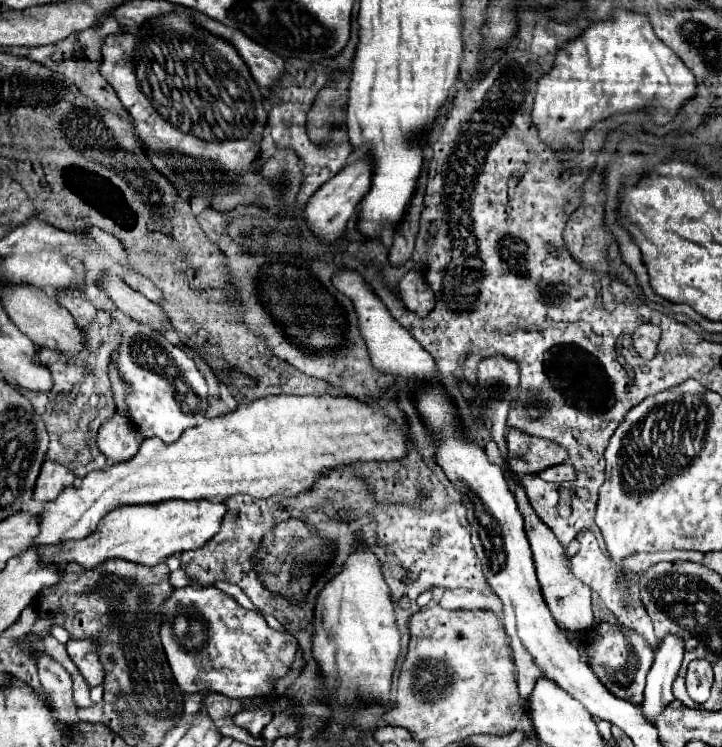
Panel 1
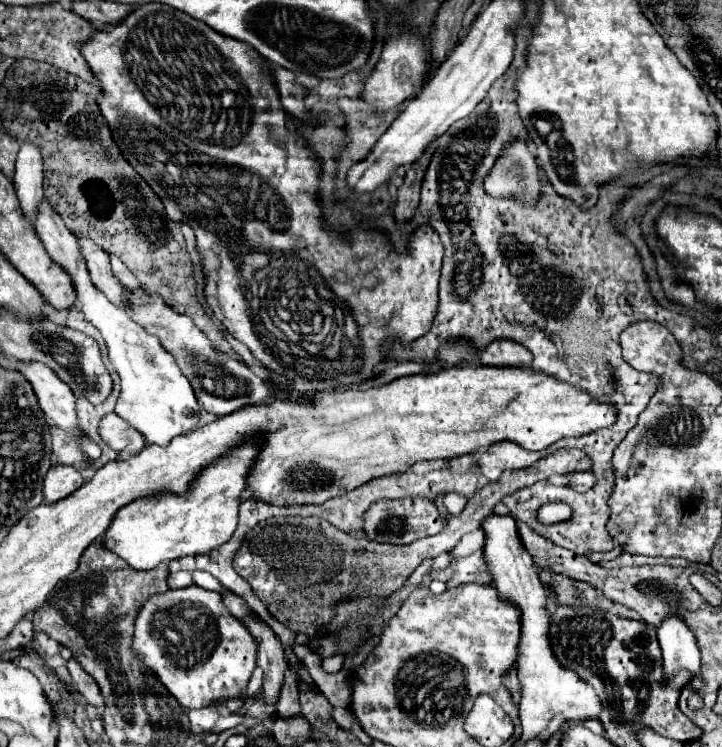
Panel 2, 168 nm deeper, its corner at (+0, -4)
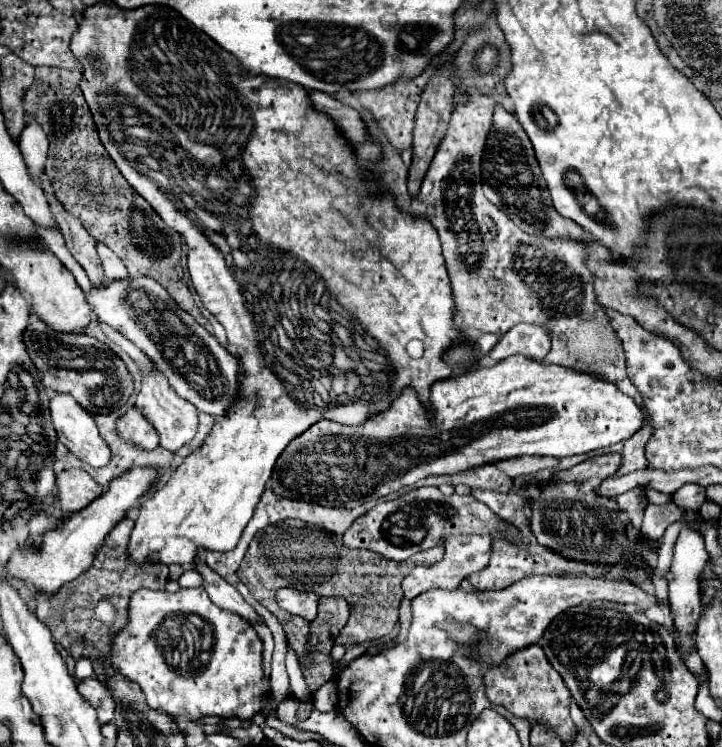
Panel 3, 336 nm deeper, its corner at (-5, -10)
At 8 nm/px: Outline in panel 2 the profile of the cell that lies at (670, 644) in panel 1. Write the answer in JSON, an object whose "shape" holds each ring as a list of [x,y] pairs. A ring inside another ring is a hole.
{"shape":[[[666,616],[658,628],[658,642],[662,648],[662,656],[664,656],[664,670],[666,674],[672,674],[674,670],[692,670],[695,674],[701,674],[701,657],[696,638],[692,634],[692,630],[688,628],[686,620],[682,616]]]}

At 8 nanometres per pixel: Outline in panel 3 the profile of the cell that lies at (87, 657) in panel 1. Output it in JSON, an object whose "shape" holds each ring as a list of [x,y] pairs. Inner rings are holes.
{"shape":[[[97,678],[79,680],[77,682],[77,690],[97,710],[97,716],[99,716],[101,724],[107,724],[107,722],[113,720],[115,702],[113,702],[113,698],[107,694],[105,686]]]}

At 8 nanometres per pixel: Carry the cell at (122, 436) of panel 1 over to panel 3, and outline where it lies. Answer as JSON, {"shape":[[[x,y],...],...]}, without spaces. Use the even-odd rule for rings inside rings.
{"shape":[[[129,408],[121,418],[117,418],[117,432],[127,444],[139,450],[155,450],[159,446],[155,428],[143,418],[137,408]]]}

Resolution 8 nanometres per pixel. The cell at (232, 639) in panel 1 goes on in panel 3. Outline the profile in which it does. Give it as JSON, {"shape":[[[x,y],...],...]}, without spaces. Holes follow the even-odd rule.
{"shape":[[[181,588],[179,592],[137,590],[129,602],[129,624],[113,638],[111,660],[115,670],[141,686],[151,708],[189,720],[203,716],[237,716],[249,720],[259,712],[263,694],[271,690],[263,678],[261,652],[263,642],[255,628],[237,614],[217,608],[203,588]]]}

